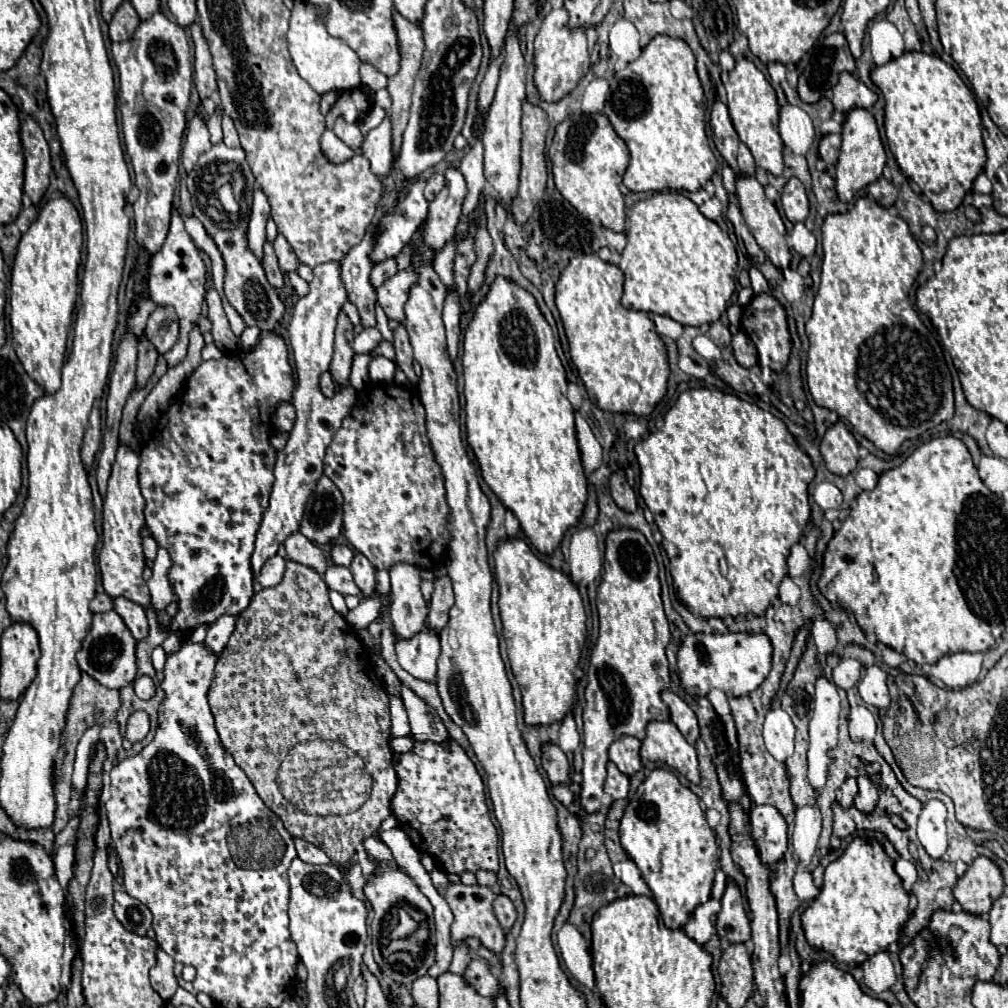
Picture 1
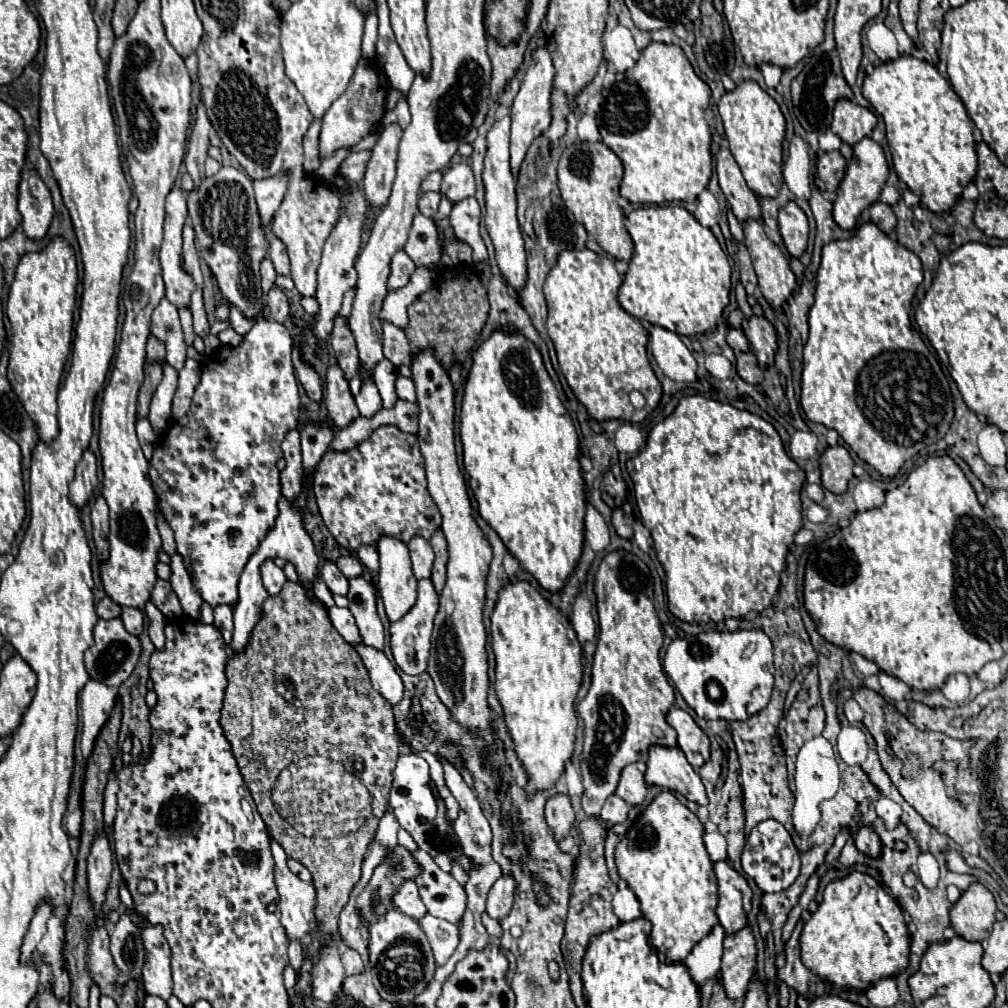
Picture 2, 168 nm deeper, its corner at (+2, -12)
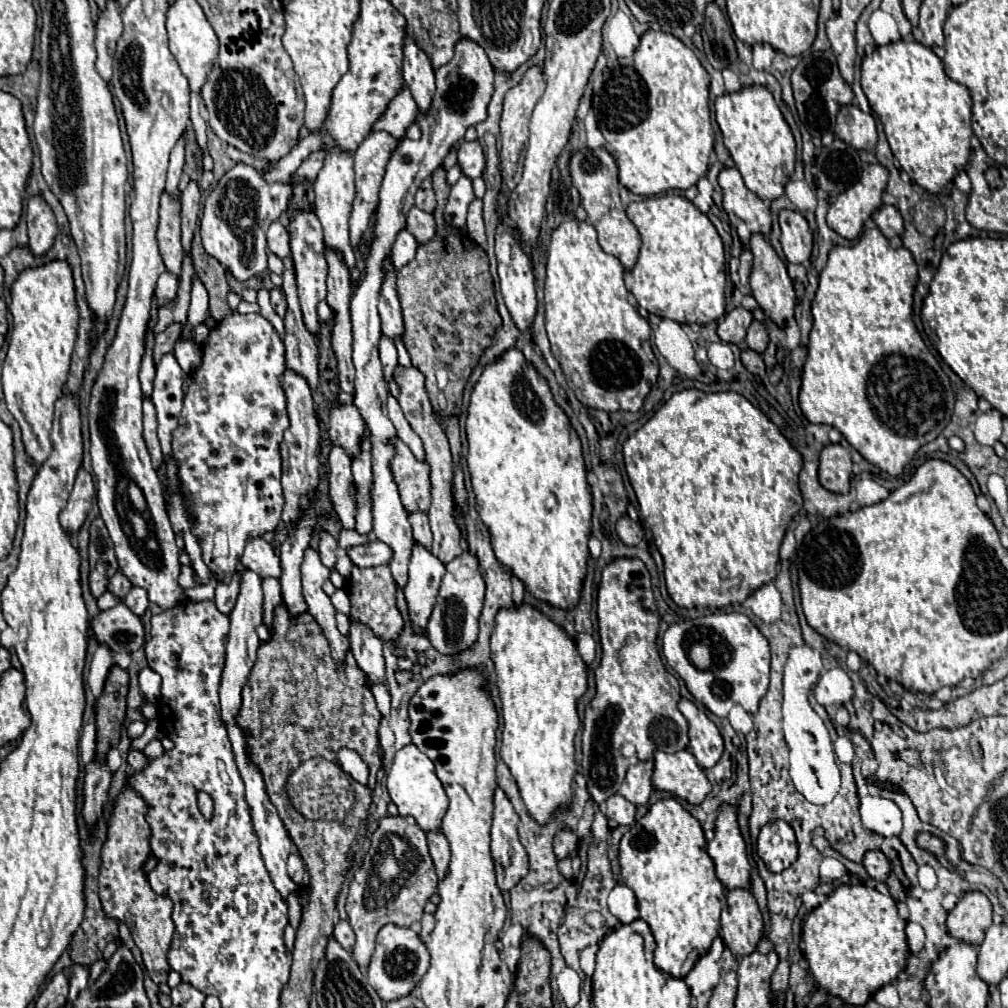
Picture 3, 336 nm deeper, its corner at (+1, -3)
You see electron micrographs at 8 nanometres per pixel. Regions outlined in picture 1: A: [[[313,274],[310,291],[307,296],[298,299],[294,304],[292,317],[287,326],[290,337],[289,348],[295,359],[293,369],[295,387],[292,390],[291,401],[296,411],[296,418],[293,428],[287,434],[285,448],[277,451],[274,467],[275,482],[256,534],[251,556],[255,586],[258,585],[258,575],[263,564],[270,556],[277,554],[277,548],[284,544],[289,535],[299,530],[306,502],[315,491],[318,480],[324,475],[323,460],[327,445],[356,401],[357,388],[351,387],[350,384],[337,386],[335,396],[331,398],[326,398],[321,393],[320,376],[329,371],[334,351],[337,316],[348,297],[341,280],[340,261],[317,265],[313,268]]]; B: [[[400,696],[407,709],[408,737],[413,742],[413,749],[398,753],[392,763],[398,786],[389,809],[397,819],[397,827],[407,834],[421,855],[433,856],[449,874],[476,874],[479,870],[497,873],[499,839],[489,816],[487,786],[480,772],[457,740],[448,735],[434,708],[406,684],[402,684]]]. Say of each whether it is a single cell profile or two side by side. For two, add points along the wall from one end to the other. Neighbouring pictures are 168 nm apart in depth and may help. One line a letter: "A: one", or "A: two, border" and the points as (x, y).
A: one
B: two, border (410, 733), (421, 741), (432, 742), (444, 742), (448, 735)

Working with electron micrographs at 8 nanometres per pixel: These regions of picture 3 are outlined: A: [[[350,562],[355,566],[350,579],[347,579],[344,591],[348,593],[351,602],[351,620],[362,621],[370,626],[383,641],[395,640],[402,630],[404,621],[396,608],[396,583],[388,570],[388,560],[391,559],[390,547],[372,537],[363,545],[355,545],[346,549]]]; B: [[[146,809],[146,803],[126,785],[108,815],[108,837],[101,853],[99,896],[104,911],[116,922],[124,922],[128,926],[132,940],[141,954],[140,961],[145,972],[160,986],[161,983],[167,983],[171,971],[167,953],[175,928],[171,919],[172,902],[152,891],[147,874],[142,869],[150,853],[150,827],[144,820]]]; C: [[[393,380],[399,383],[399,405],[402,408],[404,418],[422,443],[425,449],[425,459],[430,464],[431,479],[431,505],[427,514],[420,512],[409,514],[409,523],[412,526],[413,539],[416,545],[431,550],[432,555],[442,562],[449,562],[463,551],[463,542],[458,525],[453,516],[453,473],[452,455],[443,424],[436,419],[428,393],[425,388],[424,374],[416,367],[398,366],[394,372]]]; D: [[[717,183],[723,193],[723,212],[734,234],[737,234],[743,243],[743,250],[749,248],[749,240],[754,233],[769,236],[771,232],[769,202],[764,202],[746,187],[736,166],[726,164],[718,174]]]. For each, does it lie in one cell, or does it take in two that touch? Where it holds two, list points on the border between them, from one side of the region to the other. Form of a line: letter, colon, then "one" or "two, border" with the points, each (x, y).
A: two, border (386, 565), (370, 567), (355, 567)
B: one
C: two, border (427, 514), (429, 528), (432, 533), (431, 549)
D: one

